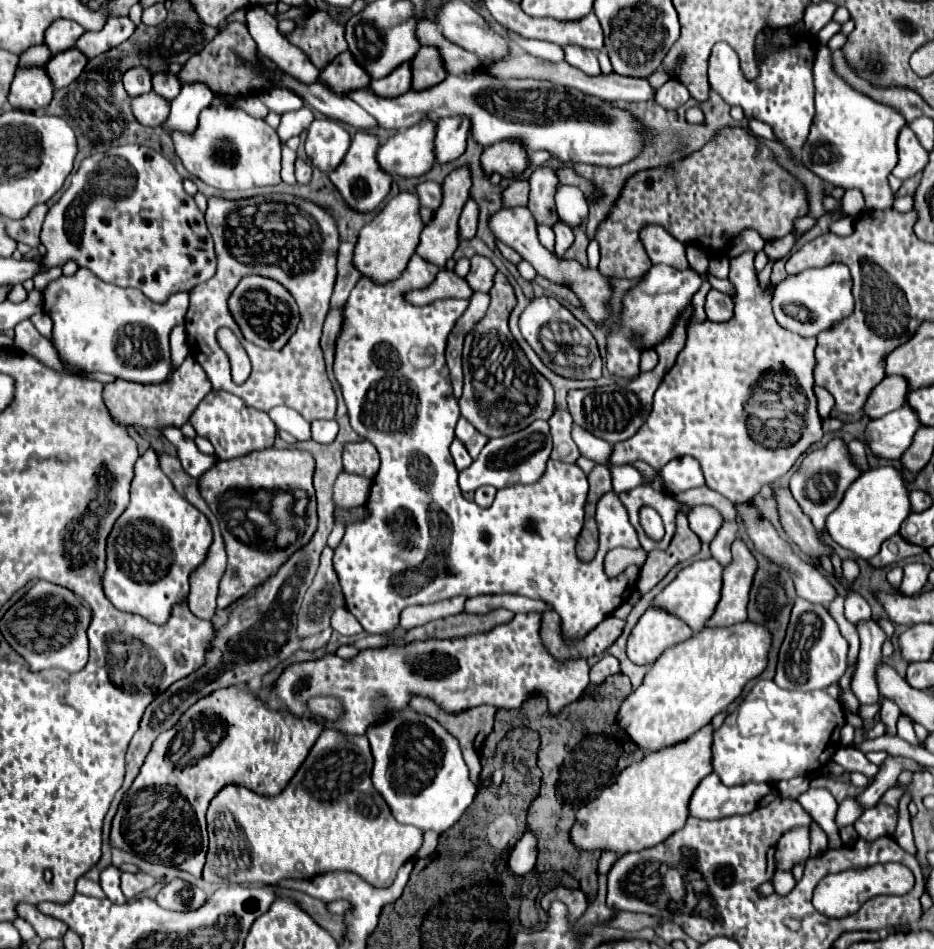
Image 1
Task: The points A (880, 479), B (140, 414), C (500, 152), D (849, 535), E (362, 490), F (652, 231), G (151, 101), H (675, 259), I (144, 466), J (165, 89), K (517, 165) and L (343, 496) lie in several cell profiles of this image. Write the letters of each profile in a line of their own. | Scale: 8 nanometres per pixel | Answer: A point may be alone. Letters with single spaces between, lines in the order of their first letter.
A D
B
C K
E L
F H
G
I
J

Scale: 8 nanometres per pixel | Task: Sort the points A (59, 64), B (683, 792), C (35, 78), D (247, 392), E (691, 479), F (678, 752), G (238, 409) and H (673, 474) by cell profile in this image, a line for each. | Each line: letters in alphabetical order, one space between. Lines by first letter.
A
B F
C
D
E H
G

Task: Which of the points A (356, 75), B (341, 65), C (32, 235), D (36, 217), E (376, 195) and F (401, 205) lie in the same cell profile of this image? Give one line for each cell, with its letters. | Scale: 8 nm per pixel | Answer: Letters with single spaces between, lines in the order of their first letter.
A B
C D
E
F

